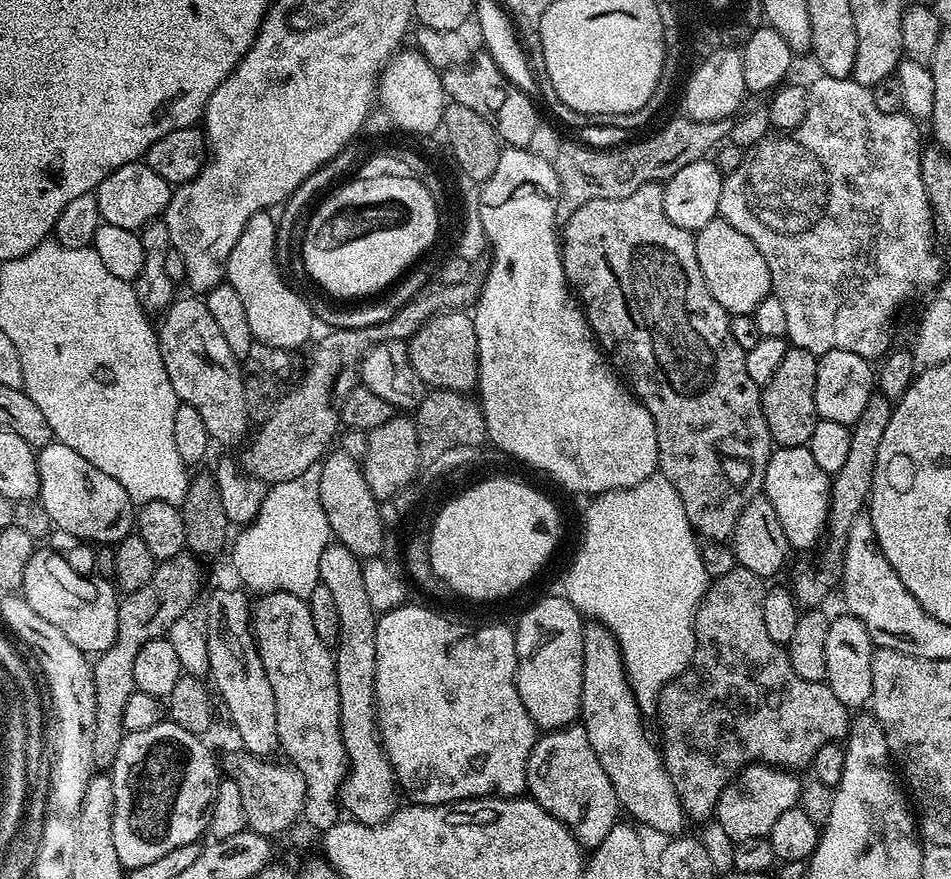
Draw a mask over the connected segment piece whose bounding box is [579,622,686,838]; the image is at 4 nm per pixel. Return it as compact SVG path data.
M588 622L584 625L582 634L582 698L580 699L579 719L582 721L586 737L594 748L598 762L602 764L606 775L613 783L614 794L617 795L619 807L633 816L631 819L637 825L645 824L656 832L661 832L664 838L676 838L686 825L684 807L674 790L674 782L664 769L664 757L652 745L648 732L644 729L642 713L636 704L631 686L628 685L628 675L624 669L624 659L614 635L604 624Z

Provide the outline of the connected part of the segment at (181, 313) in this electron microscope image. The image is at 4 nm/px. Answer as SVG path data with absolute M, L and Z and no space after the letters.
M188 294L185 300L173 300L171 306L162 313L161 320L164 321L158 324L160 353L177 401L194 406L206 425L209 437L216 437L220 431L222 443L238 441L245 434L247 426L250 426L242 398L242 368L238 357L230 350L214 314L210 314L203 299Z

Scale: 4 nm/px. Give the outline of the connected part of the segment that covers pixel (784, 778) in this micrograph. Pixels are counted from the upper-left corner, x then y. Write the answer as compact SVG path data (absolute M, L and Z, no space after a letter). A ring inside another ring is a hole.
M767 764L748 765L725 786L724 793L716 804L715 823L720 824L722 830L726 830L726 834L730 834L734 842L767 836L781 814L786 814L786 810L797 807L802 780L796 776L799 775Z

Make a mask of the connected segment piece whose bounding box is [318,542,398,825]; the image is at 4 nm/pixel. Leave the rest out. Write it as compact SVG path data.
M329 542L326 546L326 550L322 550L322 558L318 558L320 583L326 586L326 590L330 590L330 598L334 598L334 610L338 614L338 626L340 627L340 633L336 635L336 642L334 645L334 659L336 661L336 681L338 682L338 702L340 703L340 741L342 741L345 746L347 772L339 788L338 800L342 805L343 811L345 808L345 810L348 811L347 815L355 820L356 823L374 825L384 823L384 821L391 818L393 812L397 811L398 803L396 804L396 792L398 796L398 785L396 783L396 775L392 773L392 763L389 762L388 756L384 752L384 745L381 741L380 730L376 722L376 622L378 619L378 613L376 613L373 606L370 606L361 567L361 557L356 556L346 547L345 544L339 542Z

